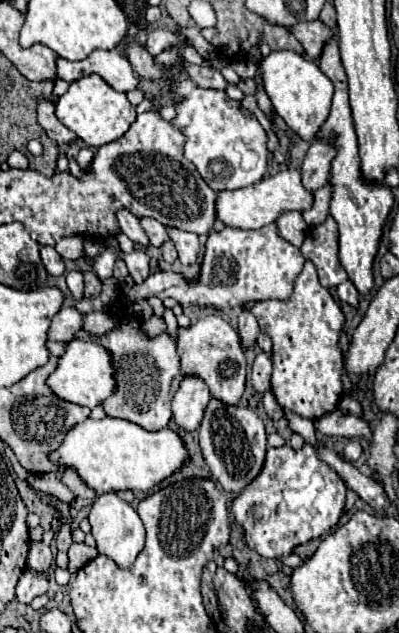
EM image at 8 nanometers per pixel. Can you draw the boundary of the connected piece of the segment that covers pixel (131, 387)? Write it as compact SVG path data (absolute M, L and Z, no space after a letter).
M124 317L122 327L118 331L110 331L106 337L96 339L82 329L82 333L78 333L78 339L96 341L112 353L114 377L118 377L118 389L116 389L114 397L110 397L110 401L104 401L106 415L132 421L146 431L160 431L172 419L170 403L172 403L172 397L182 379L180 361L178 361L176 345L166 333L162 333L156 339L146 339L138 331L138 325L140 323L136 319Z

